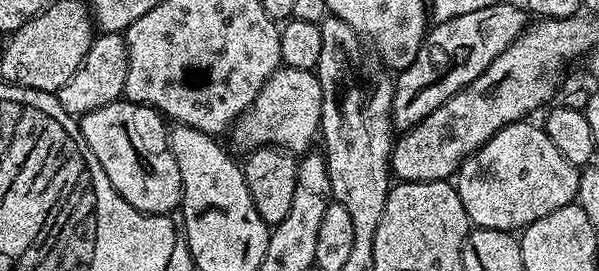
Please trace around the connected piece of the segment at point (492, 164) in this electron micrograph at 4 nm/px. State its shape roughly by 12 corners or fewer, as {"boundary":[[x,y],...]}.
{"boundary":[[539,123],[498,130],[454,187],[477,228],[516,234],[576,199]]}

